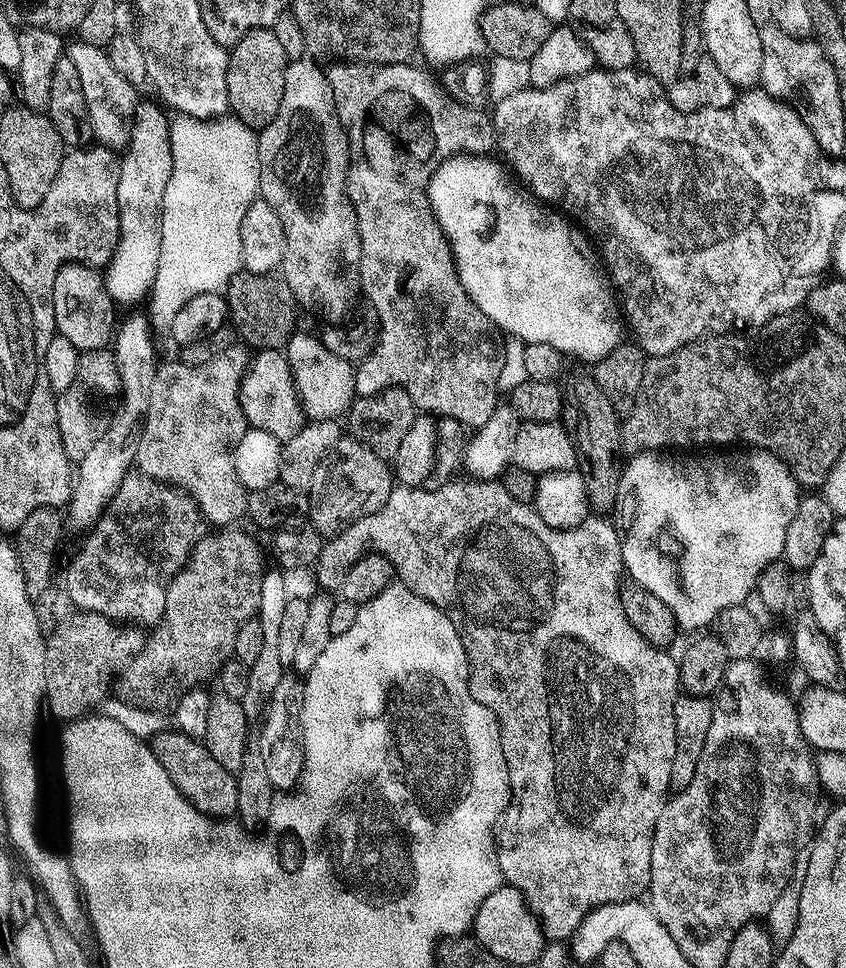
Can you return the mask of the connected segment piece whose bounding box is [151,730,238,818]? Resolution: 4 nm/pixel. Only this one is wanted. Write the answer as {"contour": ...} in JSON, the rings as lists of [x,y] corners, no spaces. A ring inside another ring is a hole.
{"contour":[[[179,730],[171,731],[172,732],[162,733],[160,741],[158,741],[157,744],[153,743],[151,745],[152,753],[158,758],[158,762],[162,762],[166,774],[170,774],[170,782],[174,782],[174,786],[178,786],[180,793],[182,793],[202,815],[209,818],[224,818],[220,816],[230,816],[226,818],[235,817],[238,813],[237,777],[219,765],[214,759],[214,754],[210,754],[210,750],[204,747],[201,741],[190,738],[185,732]]]}

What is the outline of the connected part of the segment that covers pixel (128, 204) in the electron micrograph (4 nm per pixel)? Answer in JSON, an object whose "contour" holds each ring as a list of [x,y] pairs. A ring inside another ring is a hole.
{"contour":[[[137,103],[136,111],[130,116],[128,142],[120,156],[120,242],[116,247],[116,257],[107,265],[104,276],[108,293],[120,306],[136,304],[143,296],[145,299],[151,293],[154,278],[160,274],[158,254],[162,254],[162,198],[172,169],[172,126],[169,113],[159,103],[156,104]]]}

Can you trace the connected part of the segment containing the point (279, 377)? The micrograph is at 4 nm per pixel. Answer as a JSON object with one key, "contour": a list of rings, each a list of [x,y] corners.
{"contour":[[[266,348],[251,357],[240,381],[240,408],[251,427],[266,430],[266,434],[274,434],[274,438],[282,442],[294,438],[294,434],[304,427],[306,417],[296,397],[287,355],[281,349]]]}

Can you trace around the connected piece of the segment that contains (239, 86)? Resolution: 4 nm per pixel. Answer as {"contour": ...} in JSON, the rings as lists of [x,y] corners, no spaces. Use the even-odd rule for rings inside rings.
{"contour":[[[259,28],[237,42],[229,51],[226,70],[231,115],[253,130],[274,122],[274,114],[278,114],[278,106],[282,106],[282,90],[286,90],[288,62],[286,50],[282,50],[272,28]]]}

